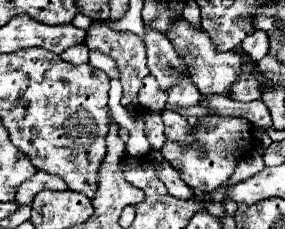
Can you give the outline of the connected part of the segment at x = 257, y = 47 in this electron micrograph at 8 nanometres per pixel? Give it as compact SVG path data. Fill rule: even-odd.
M255 30L251 36L247 36L241 44L241 50L251 58L251 62L259 62L263 60L263 56L267 56L269 52L269 38L263 36L261 30Z

